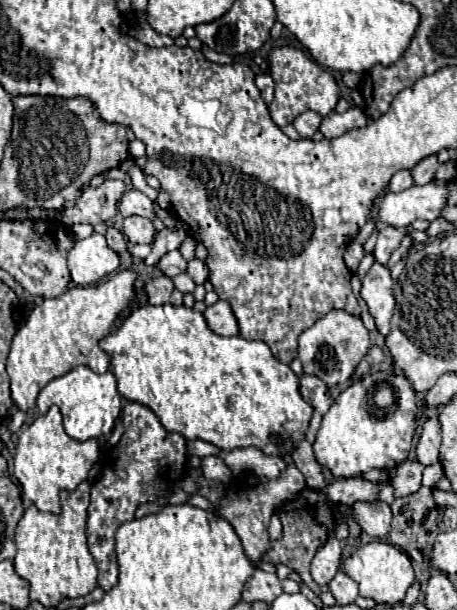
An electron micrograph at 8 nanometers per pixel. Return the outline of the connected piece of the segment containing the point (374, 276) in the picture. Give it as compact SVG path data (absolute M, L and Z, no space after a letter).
M373 263L373 267L363 277L361 297L365 299L369 313L373 315L373 319L377 323L379 333L387 335L391 331L389 321L393 315L395 299L393 299L393 279L385 265Z

